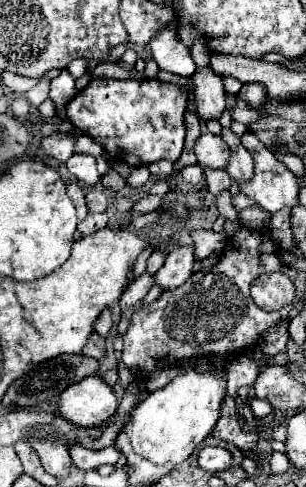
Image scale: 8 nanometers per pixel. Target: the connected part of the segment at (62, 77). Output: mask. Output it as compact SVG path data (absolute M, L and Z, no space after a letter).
M61 69L61 73L55 79L51 79L49 97L57 103L57 107L61 107L73 95L75 95L75 79L71 77L71 73L67 69Z

